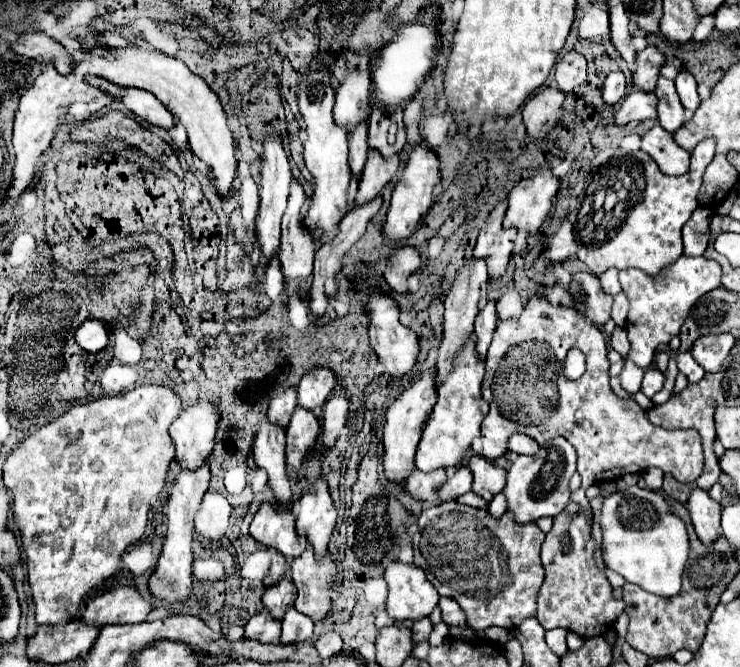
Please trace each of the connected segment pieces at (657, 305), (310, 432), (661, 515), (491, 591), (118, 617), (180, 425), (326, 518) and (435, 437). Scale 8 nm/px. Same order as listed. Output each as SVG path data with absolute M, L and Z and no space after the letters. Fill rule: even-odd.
M679 257L675 263L661 269L657 275L645 275L637 269L627 269L619 273L621 287L629 297L629 315L625 323L625 331L631 341L631 351L627 359L631 359L637 367L647 369L653 363L655 349L661 343L669 343L675 335L679 335L685 317L693 303L721 285L721 267L717 261L709 261L705 257Z
M297 407L287 425L287 463L293 469L299 469L305 453L315 445L319 431L317 417L309 409Z
M635 485L635 487L627 487L625 491L617 491L609 495L603 501L599 523L603 531L603 545L605 545L603 561L609 569L613 569L615 573L623 575L629 583L635 583L653 595L673 597L681 591L681 573L689 555L687 529L685 529L685 523L669 511L667 501L657 491L641 489Z
M457 501L423 509L417 523L419 529L413 535L415 565L425 571L439 595L451 595L459 601L467 615L469 627L517 627L523 619L535 617L537 593L545 579L545 569L541 563L541 545L545 533L535 523L517 525L509 513L505 513L501 519L493 519L487 509L475 509Z
M119 585L95 599L85 607L83 619L109 625L109 623L143 623L153 611L149 599L145 599L135 585Z
M197 401L173 421L169 433L177 447L175 457L183 469L197 469L209 457L219 419L221 413L215 403Z
M317 477L317 481L297 501L297 533L307 535L317 557L327 551L335 521L337 509L333 505L327 479Z
M487 301L487 305L479 311L479 315L475 319L477 339L465 341L465 345L459 349L459 353L453 359L451 373L439 385L439 391L437 391L439 401L433 407L433 413L429 415L429 419L425 423L423 437L417 447L417 455L415 455L417 469L433 471L439 467L447 469L449 465L459 465L463 461L463 455L471 447L473 439L479 435L479 425L489 411L489 403L481 395L481 381L483 381L483 373L485 373L485 361L481 361L481 359L485 359L485 355L487 355L487 347L491 343L491 335L495 331L497 321L499 321L499 317L497 317L495 301Z

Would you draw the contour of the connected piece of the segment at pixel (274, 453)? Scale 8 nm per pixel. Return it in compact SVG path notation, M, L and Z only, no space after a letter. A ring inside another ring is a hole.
M265 417L259 425L253 443L253 457L259 467L269 475L269 485L279 503L291 501L293 493L289 489L289 479L285 473L285 429L275 425Z

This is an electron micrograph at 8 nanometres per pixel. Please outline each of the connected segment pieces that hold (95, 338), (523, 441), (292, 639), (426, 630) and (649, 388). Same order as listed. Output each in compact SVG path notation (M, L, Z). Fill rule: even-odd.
M87 319L81 325L81 329L77 329L77 343L89 353L105 349L107 341L109 341L109 325L101 319Z
M515 433L515 435L511 435L511 439L509 439L509 451L517 453L517 455L531 455L531 453L537 451L537 449L539 449L537 441L535 441L533 437L529 437L529 435Z
M291 607L283 617L283 635L281 643L301 643L309 641L313 637L313 619L305 613L299 613L295 607Z
M421 617L419 621L413 623L413 641L419 643L419 641L427 639L429 633L431 633L431 629L433 629L433 625L431 625L429 617Z
M647 369L645 377L643 377L643 383L641 383L641 391L647 397L653 397L657 391L663 389L663 381L665 381L665 377L659 369Z

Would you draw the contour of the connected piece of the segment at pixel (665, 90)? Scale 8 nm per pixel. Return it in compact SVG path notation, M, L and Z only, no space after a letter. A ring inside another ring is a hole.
M663 75L653 91L657 95L657 119L669 133L675 133L685 123L685 109L675 91L675 83Z

